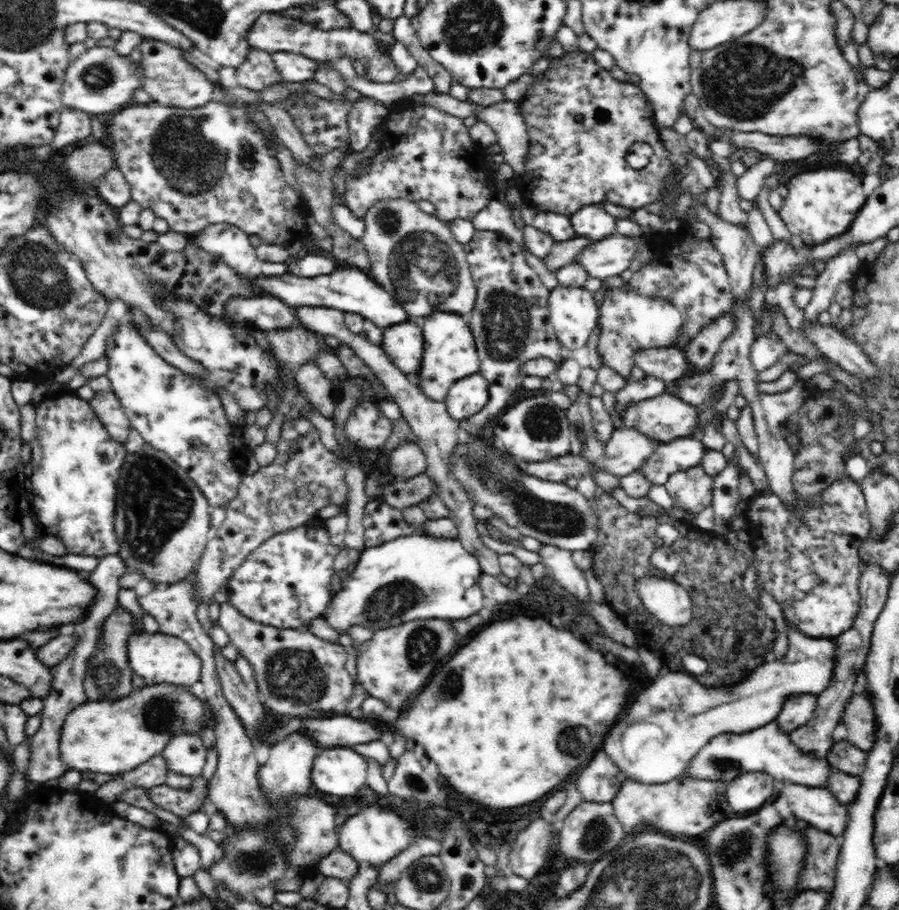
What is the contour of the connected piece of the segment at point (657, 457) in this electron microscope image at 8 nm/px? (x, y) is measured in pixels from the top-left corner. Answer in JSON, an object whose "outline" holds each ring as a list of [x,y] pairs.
{"outline":[[[678,438],[660,443],[639,470],[652,487],[663,486],[672,474],[701,466],[707,448],[700,439]]]}

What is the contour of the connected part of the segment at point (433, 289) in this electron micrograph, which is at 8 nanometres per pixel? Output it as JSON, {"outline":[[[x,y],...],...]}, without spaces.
{"outline":[[[394,200],[383,201],[370,208],[366,218],[363,218],[365,230],[360,239],[369,256],[366,271],[402,305],[406,314],[414,315],[414,318],[422,318],[436,310],[468,317],[476,298],[476,285],[467,261],[468,252],[454,238],[446,221],[436,218],[434,214],[424,213],[418,206],[418,202]]]}

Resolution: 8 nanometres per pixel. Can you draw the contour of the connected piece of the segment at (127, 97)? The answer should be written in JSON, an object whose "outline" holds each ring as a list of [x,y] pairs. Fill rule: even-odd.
{"outline":[[[112,48],[88,49],[88,52],[70,61],[64,77],[64,88],[60,92],[63,108],[83,110],[91,116],[126,108],[132,104],[132,92],[142,86],[140,68],[132,66],[128,58],[118,56]]]}

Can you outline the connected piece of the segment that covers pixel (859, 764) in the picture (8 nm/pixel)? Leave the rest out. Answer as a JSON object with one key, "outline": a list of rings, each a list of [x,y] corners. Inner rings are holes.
{"outline":[[[843,739],[832,745],[828,751],[827,760],[835,770],[859,776],[865,769],[867,751],[860,750],[850,741]]]}

